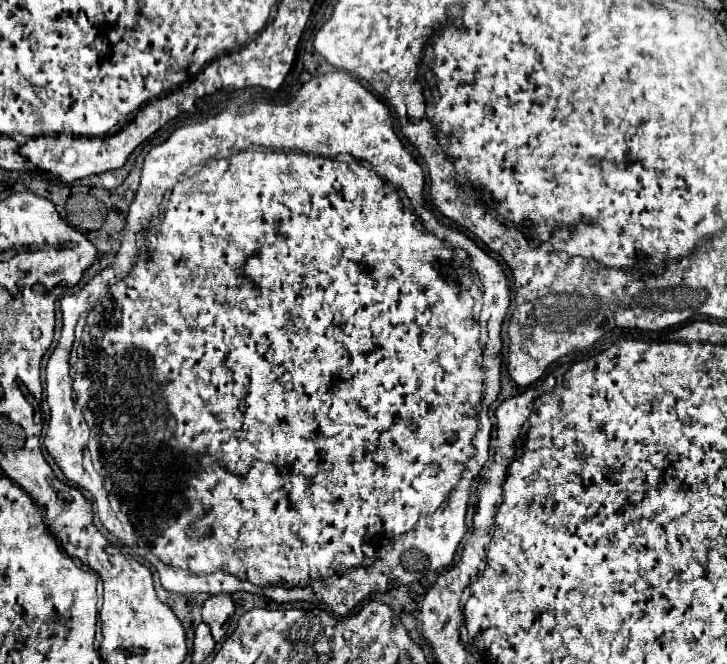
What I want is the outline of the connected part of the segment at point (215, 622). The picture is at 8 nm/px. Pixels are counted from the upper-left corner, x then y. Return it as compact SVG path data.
M215 594L215 596L209 596L205 600L205 604L203 604L203 622L209 624L215 642L219 642L225 636L223 624L233 612L235 612L235 606L233 606L233 600L231 600L229 594Z

